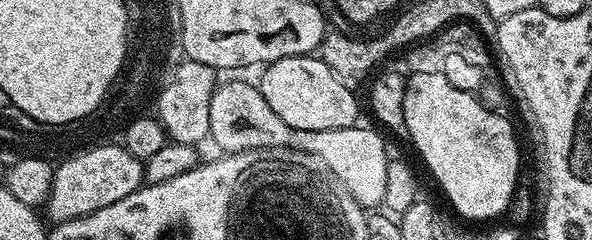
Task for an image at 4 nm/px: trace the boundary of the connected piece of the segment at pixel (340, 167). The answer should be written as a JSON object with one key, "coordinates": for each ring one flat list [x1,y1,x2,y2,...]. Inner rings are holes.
{"coordinates":[[229,80,218,83,217,89,213,91,211,98,211,118,209,119,210,141,221,147,222,153,246,152,247,150,259,150,260,148,295,148,304,152,313,152,323,162,331,166,331,170,347,186,347,190,357,199,361,207,366,210,373,210,376,204,380,205,385,198,387,190,387,166,391,159,391,153,385,149,385,140,380,136,382,133,376,127,361,128,354,126,351,128,340,128,339,130,323,130,322,132,312,132,311,130,295,130,267,106,267,98,263,98,260,87,256,83,248,84,245,80]]}

